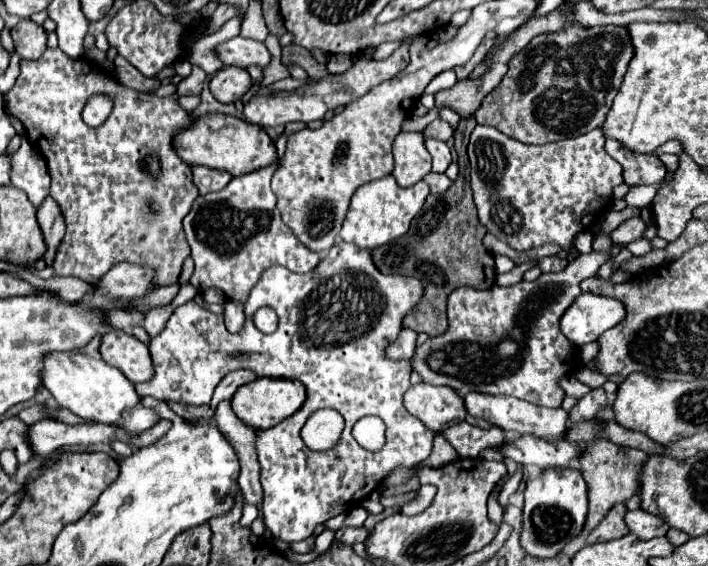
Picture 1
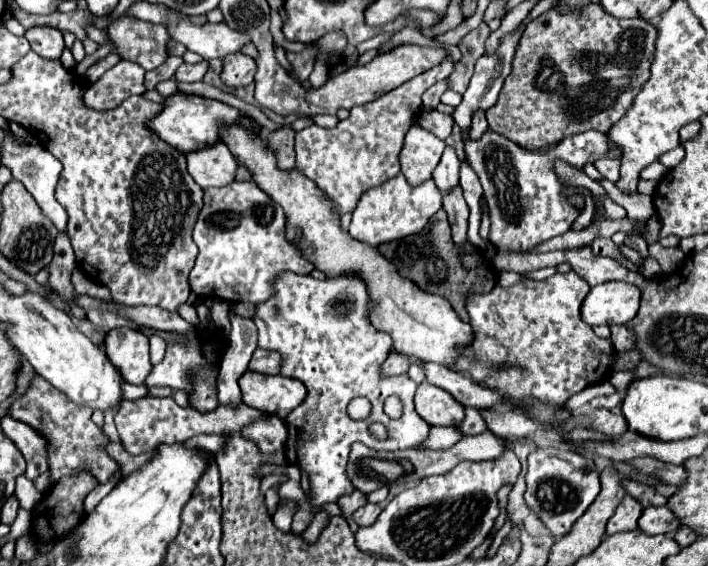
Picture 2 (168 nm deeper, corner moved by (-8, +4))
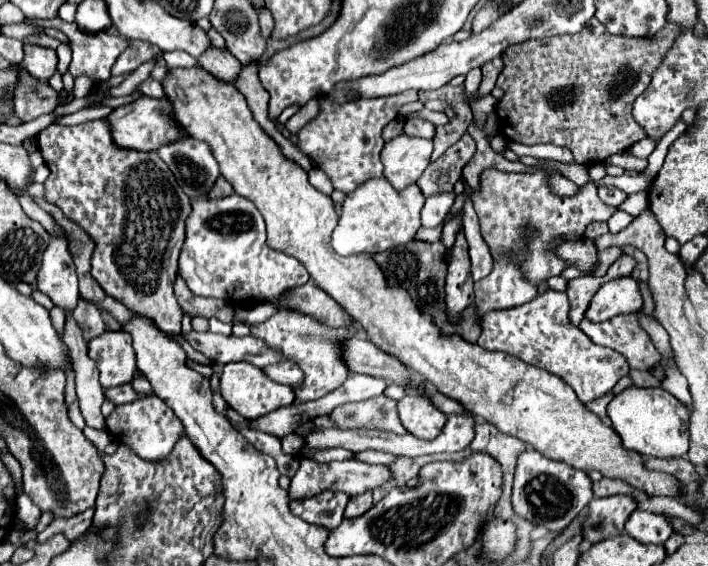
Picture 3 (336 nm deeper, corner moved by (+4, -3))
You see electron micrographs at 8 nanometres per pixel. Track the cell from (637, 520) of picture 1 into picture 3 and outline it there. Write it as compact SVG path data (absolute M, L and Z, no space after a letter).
M634 510L626 522L626 532L642 544L664 544L670 538L672 528L660 514Z

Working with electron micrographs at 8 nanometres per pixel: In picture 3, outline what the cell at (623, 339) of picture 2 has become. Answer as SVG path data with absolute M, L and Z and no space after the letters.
M636 314L614 316L602 324L592 324L584 318L580 330L592 338L594 344L620 352L628 360L630 368L652 370L660 362L660 354L650 336L640 328Z

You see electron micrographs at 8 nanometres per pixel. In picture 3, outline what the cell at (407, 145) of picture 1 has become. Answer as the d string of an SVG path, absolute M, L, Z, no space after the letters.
M406 134L396 136L390 142L386 142L382 150L384 178L388 178L396 190L404 190L422 176L422 172L430 164L430 156L430 140L412 138Z

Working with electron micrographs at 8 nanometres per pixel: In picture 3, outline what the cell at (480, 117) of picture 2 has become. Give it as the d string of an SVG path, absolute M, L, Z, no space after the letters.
M466 132L454 146L450 146L438 160L431 162L418 178L418 186L424 196L434 192L452 192L452 186L462 176L462 168L476 152L474 138Z

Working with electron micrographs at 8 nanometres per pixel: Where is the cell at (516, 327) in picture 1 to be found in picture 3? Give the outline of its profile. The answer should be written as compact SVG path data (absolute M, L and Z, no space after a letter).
M548 288L542 294L536 294L528 304L484 312L482 314L482 334L478 344L486 350L498 350L508 356L516 356L526 364L548 370L562 378L576 396L586 404L610 392L614 384L628 374L628 362L618 352L612 352L604 346L592 344L592 340L580 330L574 328L568 320L568 298L564 292Z

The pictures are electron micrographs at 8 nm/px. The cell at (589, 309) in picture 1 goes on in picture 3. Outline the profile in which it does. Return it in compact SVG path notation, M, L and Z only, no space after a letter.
M626 276L602 284L594 294L584 316L594 322L604 322L618 314L638 312L640 308L642 308L642 296L638 284L632 276Z

